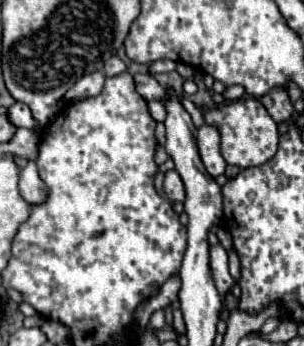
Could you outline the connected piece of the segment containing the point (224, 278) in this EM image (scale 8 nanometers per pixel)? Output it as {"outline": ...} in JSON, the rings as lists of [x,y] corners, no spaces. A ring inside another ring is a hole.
{"outline":[[[221,244],[211,248],[211,274],[215,280],[215,286],[219,290],[221,296],[225,296],[225,292],[231,292],[235,280],[229,274],[229,266],[227,266],[227,252]]]}

